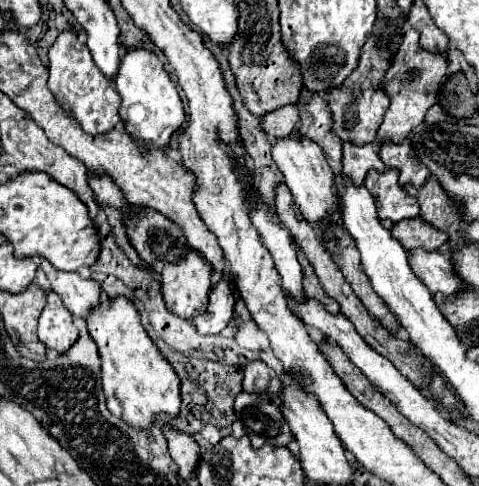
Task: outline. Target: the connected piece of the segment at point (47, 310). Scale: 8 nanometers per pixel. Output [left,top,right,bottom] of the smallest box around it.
[38,290,78,354]

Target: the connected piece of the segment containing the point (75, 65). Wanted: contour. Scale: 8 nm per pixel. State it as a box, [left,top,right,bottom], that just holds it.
[48,32,120,134]

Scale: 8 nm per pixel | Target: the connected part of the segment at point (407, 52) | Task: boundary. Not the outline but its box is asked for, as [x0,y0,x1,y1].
[376,28,448,146]

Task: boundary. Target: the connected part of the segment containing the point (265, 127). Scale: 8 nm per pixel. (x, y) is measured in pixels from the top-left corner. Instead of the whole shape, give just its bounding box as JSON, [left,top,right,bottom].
[260,104,298,138]

